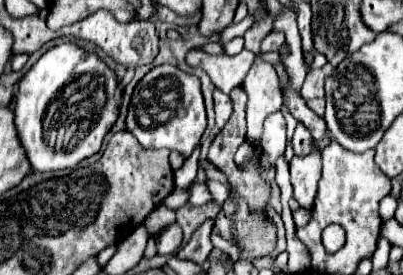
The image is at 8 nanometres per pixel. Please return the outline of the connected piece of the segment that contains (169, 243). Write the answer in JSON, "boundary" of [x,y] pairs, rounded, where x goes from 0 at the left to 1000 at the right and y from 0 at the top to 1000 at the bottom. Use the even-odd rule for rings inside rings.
{"boundary":[[[427,811],[417,825],[407,825],[392,855],[387,855],[387,905],[392,927],[422,927],[432,920],[452,884],[452,833],[442,825],[442,811]]]}

